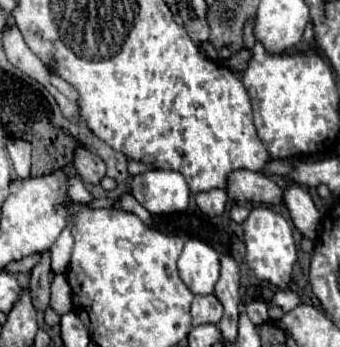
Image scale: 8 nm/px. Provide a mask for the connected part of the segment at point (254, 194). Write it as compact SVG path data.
M233 171L227 181L227 193L235 201L251 201L255 205L275 207L283 203L281 187L273 179L253 171Z

